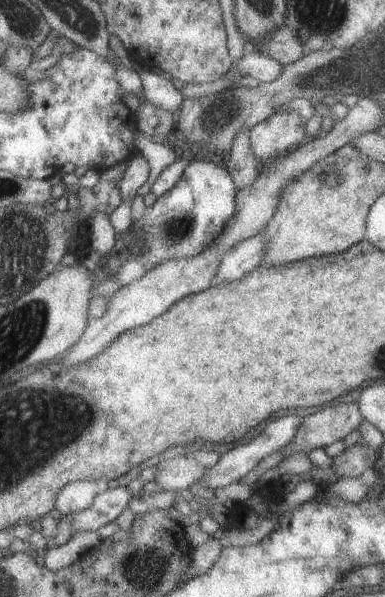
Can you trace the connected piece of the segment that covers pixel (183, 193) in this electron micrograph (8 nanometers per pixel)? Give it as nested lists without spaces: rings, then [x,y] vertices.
[[[192,157],[192,162],[178,185],[158,198],[151,208],[148,221],[144,224],[146,241],[138,260],[148,271],[166,261],[198,257],[210,249],[234,219],[238,211],[238,193],[239,187],[230,175],[225,161]]]

